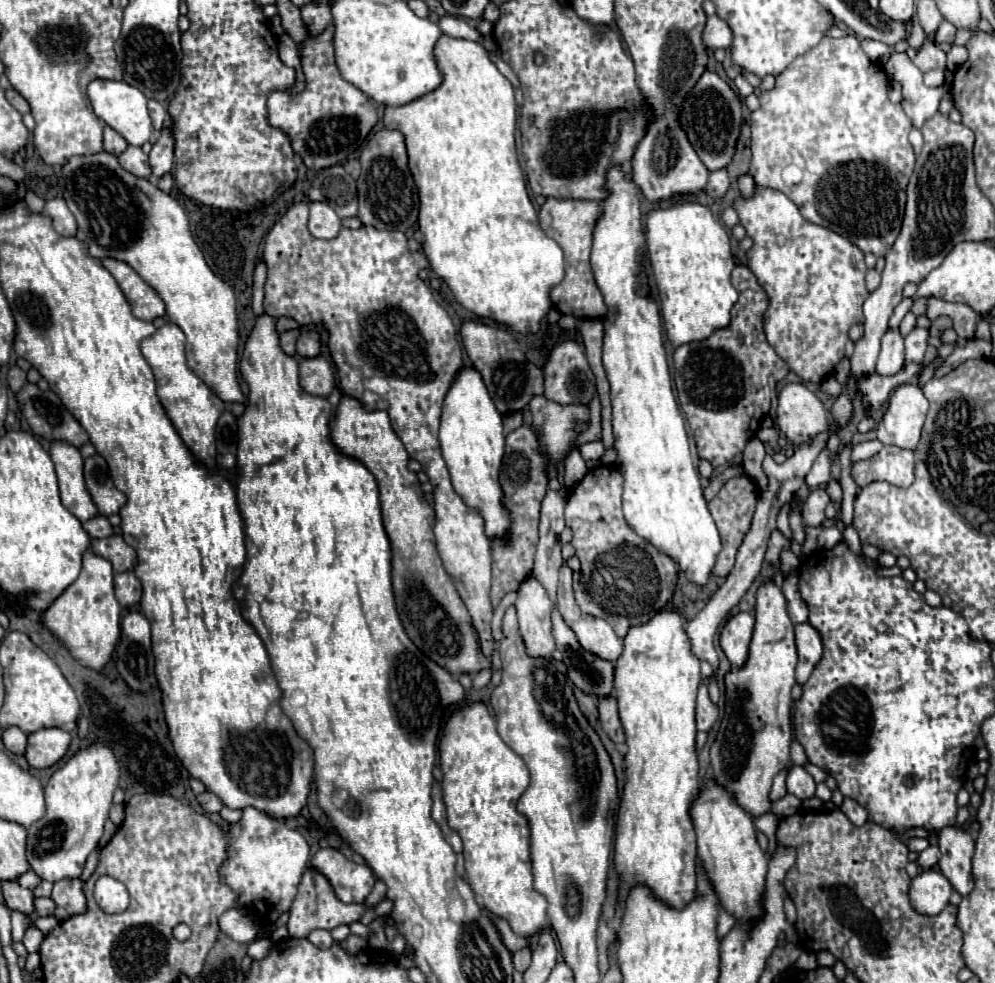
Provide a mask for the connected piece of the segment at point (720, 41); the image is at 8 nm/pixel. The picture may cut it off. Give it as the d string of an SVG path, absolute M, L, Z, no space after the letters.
M713 14L707 18L707 24L703 28L703 40L705 40L705 48L709 50L729 48L733 42L733 34L727 22L721 20L717 14Z

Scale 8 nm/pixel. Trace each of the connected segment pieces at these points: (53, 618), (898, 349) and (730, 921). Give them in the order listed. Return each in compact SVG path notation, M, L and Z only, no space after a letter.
M91 550L83 556L79 578L41 616L41 624L61 640L71 656L93 670L103 670L103 666L111 660L121 634L119 622L121 606L113 590L113 568L105 558L93 554Z
M889 328L881 338L881 354L877 360L877 374L893 376L903 368L903 336L899 328Z
M719 910L719 916L717 916L717 938L723 940L733 926L735 926L735 918L731 914L727 914L725 910Z

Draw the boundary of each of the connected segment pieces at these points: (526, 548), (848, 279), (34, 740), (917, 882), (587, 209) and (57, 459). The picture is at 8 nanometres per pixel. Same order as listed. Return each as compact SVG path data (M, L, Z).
M521 426L507 434L505 456L499 472L499 484L503 490L503 504L509 512L509 532L501 538L493 538L493 586L491 586L491 606L499 606L501 598L517 590L523 580L531 576L533 556L537 546L539 528L539 508L547 492L547 458L539 452L537 436L529 426Z
M757 188L751 198L739 196L733 202L739 214L739 224L753 240L753 248L747 252L749 270L769 296L769 308L765 310L765 336L773 350L789 364L789 368L807 384L819 384L835 370L835 364L845 356L847 334L853 324L863 324L863 302L869 298L865 286L865 262L863 252L847 238L835 234L825 226L807 222L797 204L793 204L783 192L773 188Z
M43 728L39 732L29 734L25 758L33 768L49 768L67 754L69 744L71 744L69 732L61 728Z
M937 868L925 870L911 880L911 906L919 914L939 914L949 904L951 890L951 882Z
M547 198L547 202L541 206L539 212L539 224L543 232L553 238L563 254L565 254L565 278L559 286L551 290L553 306L561 314L569 314L575 318L591 318L591 320L603 320L607 316L607 306L603 302L603 296L595 284L593 270L589 264L591 244L593 244L593 230L597 220L603 214L603 206L599 200L557 200Z
M53 440L49 454L53 456L53 464L57 464L58 486L65 508L69 508L81 522L97 516L97 506L83 482L83 458L79 450L63 440Z

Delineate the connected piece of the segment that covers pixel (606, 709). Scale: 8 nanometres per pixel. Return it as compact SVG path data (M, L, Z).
M603 698L599 702L599 720L601 720L603 730L607 732L607 736L615 744L625 742L625 734L623 734L623 726L621 726L621 720L619 720L617 700L615 698Z

